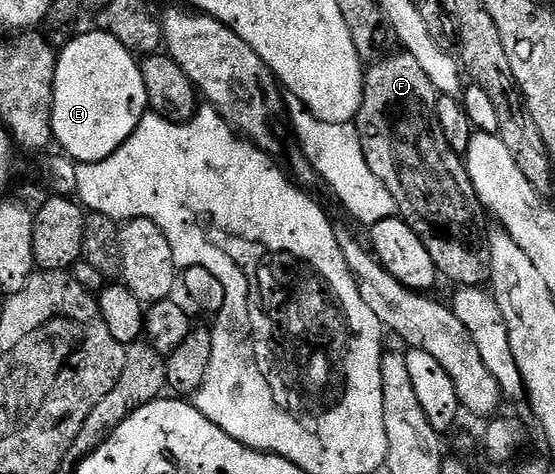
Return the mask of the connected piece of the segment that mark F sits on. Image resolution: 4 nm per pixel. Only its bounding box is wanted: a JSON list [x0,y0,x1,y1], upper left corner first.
[356,52,490,287]

